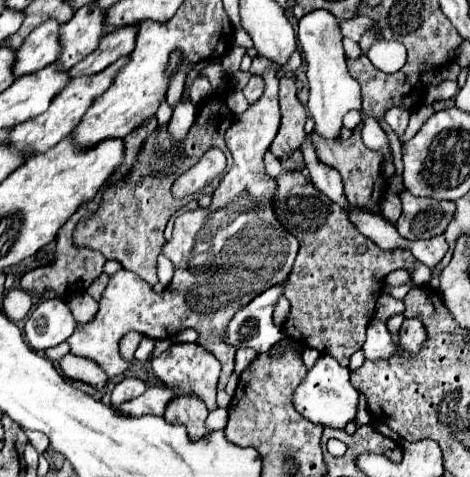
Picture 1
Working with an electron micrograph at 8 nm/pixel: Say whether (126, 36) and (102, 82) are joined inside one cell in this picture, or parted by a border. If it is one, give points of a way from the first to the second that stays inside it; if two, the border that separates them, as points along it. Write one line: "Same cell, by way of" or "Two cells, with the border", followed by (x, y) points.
Two cells, with the border (72, 78), (99, 74), (103, 72), (103, 69), (115, 63), (117, 59), (130, 55)

